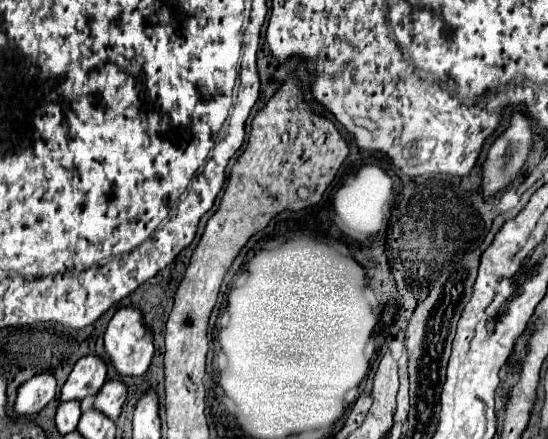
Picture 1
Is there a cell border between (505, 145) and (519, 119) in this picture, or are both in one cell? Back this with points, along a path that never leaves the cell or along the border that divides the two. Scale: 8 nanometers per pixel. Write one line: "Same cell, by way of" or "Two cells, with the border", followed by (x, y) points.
Same cell, by way of (514, 132)

